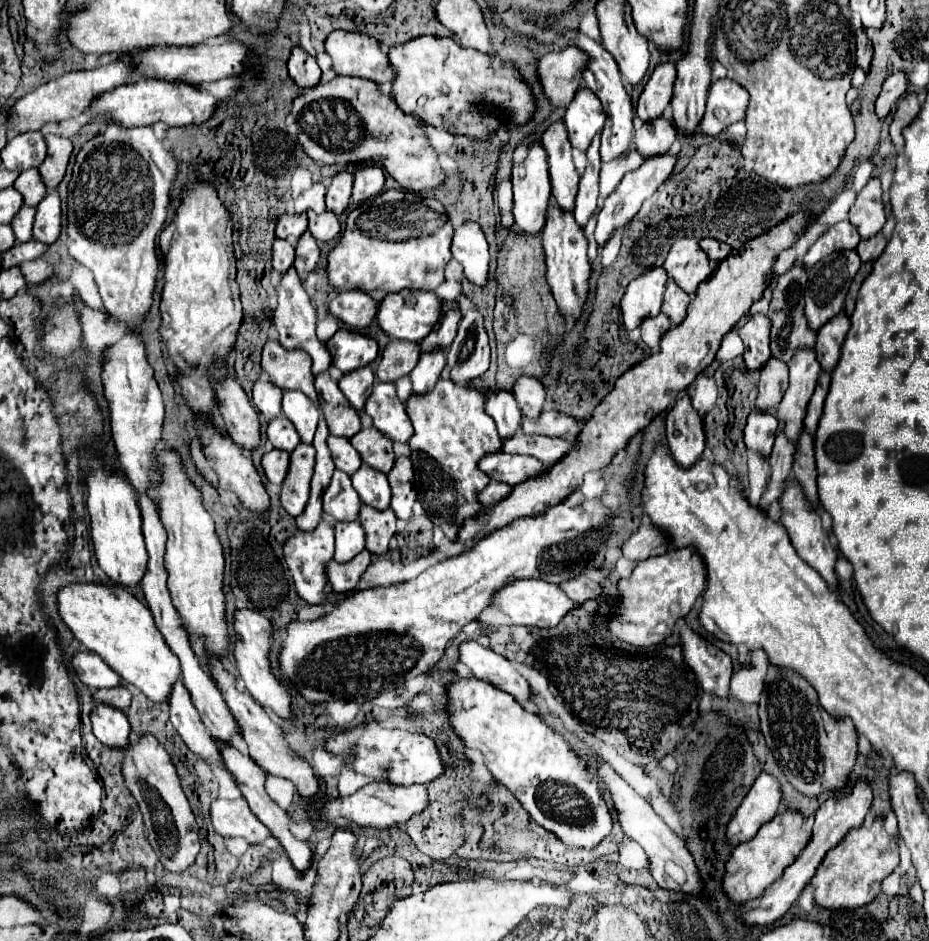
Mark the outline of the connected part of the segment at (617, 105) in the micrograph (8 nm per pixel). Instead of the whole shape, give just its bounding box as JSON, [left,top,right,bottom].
[573,30,633,162]

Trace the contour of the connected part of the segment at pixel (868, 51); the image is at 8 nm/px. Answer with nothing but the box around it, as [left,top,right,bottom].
[855,28,873,72]

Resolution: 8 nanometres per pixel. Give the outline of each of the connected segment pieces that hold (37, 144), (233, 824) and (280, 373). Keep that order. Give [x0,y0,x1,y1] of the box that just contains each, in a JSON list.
[[1,132,47,172],[211,796,271,844],[261,340,317,402]]

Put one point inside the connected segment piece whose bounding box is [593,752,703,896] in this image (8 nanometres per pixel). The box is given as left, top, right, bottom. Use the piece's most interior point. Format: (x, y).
(670, 863)

